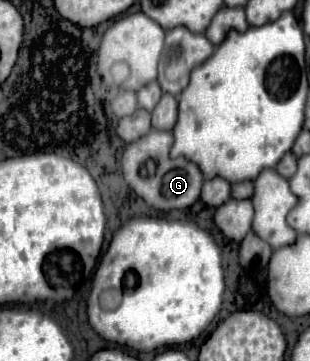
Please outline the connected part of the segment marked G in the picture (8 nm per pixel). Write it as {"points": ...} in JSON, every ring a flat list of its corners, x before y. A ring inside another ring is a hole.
{"points":[[151,129,143,139,129,143,121,157,121,169,123,169,125,181,129,183,129,187,139,197,143,197,151,207,161,209,161,211,191,207,199,199,199,191,203,185,203,175,195,163,187,161,185,157,179,157,179,159,169,157,171,145,173,145,173,135,169,131],[149,159,153,159,157,163,157,169,153,175,145,173,145,163]]}

